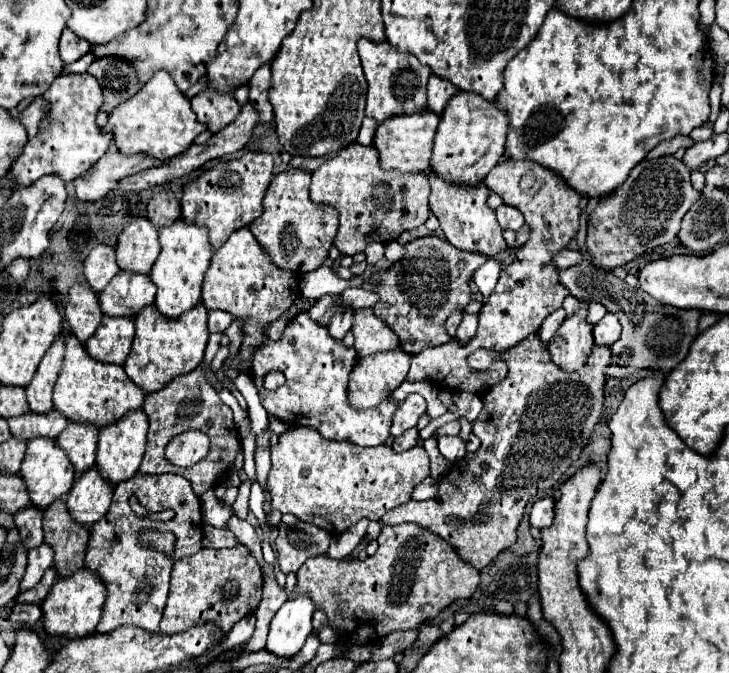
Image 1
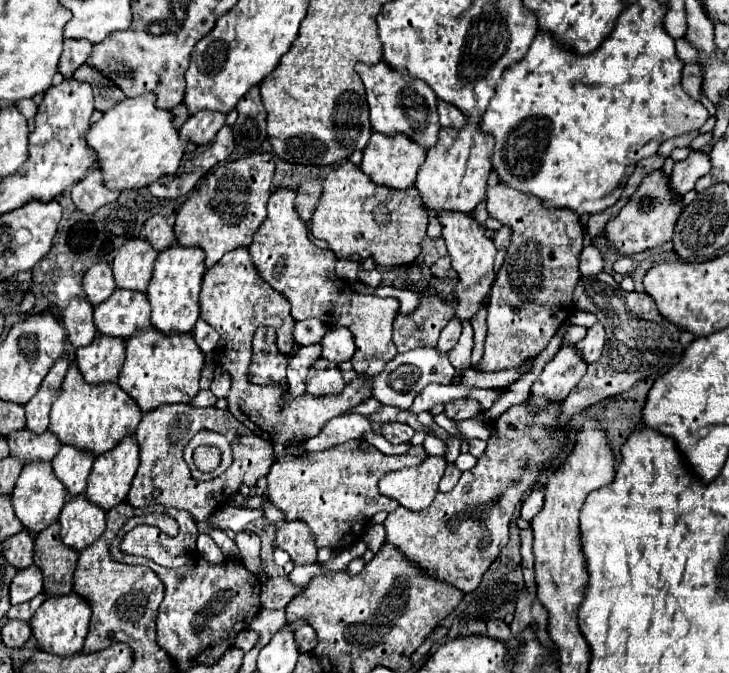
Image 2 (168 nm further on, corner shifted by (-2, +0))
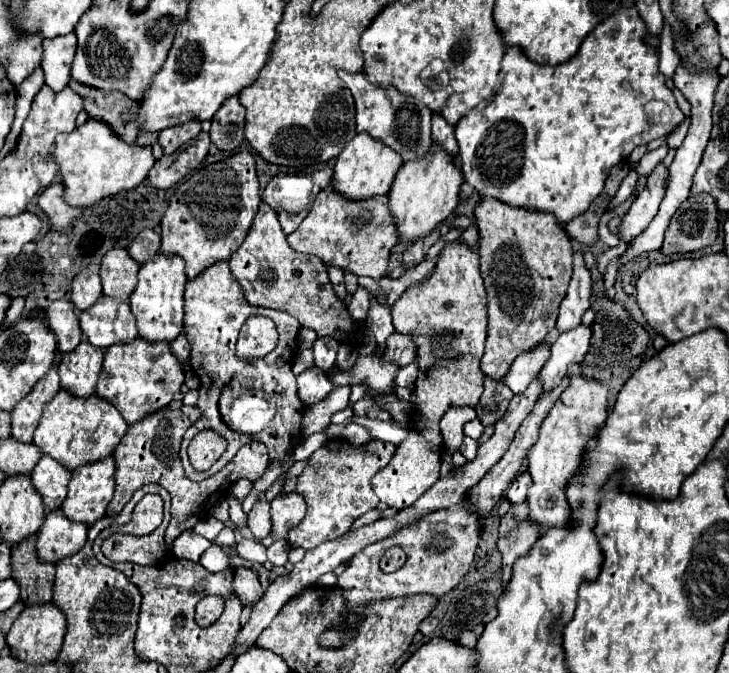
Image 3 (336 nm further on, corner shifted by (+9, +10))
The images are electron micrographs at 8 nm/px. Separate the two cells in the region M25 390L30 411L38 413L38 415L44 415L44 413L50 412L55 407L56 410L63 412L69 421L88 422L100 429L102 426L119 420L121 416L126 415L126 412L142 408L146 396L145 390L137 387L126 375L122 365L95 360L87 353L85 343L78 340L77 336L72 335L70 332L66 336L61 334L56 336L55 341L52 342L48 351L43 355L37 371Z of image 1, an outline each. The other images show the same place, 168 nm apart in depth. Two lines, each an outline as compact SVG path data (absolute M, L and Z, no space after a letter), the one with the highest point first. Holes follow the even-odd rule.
M68 333L64 336L66 352L55 382L53 404L69 421L88 422L102 428L126 415L130 410L142 408L146 396L143 388L131 381L122 365L101 362L89 356L85 343Z
M60 334L43 355L37 371L25 388L30 411L44 415L53 409L53 391L64 362L65 352L64 336Z

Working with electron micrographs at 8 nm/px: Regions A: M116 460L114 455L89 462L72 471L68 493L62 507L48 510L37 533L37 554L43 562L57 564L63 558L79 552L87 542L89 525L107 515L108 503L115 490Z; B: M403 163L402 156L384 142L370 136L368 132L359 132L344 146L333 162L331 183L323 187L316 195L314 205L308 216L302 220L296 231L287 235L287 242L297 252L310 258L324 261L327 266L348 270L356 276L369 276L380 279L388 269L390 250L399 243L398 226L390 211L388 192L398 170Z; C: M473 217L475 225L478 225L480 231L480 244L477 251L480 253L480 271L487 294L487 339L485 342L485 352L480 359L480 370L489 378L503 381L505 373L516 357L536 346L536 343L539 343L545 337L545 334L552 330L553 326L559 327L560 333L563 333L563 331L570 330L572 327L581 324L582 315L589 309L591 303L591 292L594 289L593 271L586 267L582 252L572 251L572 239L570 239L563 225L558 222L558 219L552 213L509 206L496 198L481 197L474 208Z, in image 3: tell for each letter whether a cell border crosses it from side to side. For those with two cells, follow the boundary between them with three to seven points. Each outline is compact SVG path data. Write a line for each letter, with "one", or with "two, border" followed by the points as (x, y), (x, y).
A: two, border (61, 507), (70, 518), (76, 521), (83, 521), (88, 525)
B: two, border (331, 182), (338, 191), (351, 198), (365, 198), (377, 194), (386, 195)
C: two, border (573, 252), (571, 276), (558, 307), (555, 325)

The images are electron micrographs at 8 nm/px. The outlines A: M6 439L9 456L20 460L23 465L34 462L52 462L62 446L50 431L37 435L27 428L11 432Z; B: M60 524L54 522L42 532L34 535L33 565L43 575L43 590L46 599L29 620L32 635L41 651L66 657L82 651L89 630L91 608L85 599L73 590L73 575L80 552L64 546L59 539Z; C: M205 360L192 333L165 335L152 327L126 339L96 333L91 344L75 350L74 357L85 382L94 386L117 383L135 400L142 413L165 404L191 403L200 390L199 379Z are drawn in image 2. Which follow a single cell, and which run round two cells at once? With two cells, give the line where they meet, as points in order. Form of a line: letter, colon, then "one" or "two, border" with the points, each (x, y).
A: one
B: two, border (73, 591), (64, 595), (46, 598)
C: two, border (124, 339), (124, 359), (115, 380), (116, 382)

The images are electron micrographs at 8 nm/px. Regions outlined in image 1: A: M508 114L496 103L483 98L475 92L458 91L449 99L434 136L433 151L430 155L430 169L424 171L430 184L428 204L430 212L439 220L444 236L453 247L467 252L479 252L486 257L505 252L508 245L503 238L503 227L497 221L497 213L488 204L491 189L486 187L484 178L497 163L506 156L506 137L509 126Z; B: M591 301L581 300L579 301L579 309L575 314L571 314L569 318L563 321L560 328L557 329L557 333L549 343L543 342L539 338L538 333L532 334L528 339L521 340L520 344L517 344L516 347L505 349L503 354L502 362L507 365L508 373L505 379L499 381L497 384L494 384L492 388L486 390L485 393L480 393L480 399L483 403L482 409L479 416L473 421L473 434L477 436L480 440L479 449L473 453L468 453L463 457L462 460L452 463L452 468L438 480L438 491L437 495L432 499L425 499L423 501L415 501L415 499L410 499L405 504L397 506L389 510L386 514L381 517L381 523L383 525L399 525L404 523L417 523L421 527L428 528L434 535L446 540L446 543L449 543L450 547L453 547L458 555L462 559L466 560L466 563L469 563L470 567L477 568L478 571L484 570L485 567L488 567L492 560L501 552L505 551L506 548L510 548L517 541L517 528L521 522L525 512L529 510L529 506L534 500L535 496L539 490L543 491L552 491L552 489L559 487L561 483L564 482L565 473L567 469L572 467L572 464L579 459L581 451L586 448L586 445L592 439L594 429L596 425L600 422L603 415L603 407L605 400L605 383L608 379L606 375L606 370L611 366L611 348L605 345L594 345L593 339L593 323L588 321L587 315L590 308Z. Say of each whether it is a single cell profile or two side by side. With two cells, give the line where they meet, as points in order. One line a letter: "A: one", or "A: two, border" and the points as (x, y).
A: two, border (430, 169), (447, 182), (459, 185), (474, 185), (480, 180), (483, 181)
B: two, border (548, 343), (549, 357), (563, 370), (569, 371), (580, 368), (587, 361), (594, 345)

